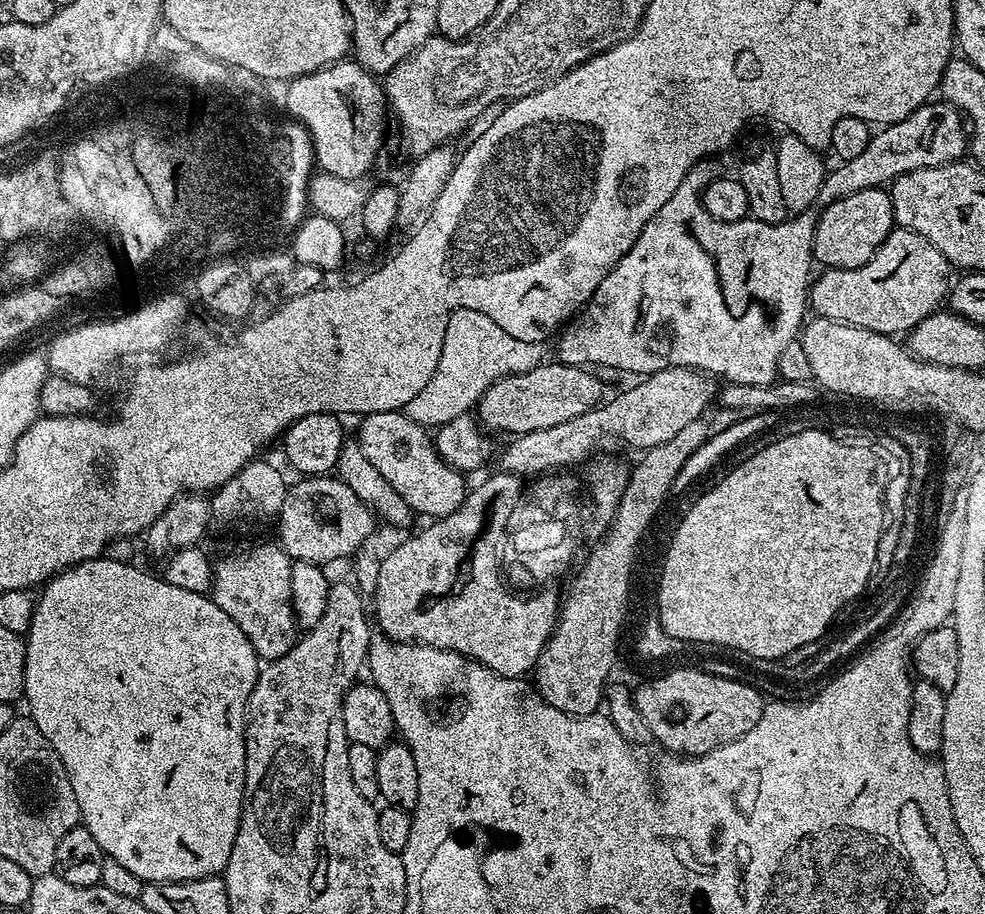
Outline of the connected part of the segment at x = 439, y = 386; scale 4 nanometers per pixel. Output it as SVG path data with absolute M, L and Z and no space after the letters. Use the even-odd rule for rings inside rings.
M459 308L448 315L446 334L442 342L442 354L434 361L432 377L415 398L410 398L406 412L413 418L424 416L458 418L471 413L479 404L482 394L501 376L529 372L545 363L543 343L531 344L518 338L510 338L494 318L486 318L484 312ZM444 400L448 410L444 412Z

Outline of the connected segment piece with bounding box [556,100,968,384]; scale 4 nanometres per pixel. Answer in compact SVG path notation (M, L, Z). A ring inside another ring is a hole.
M937 100L936 103L932 104L933 102L925 102L921 104L919 107L917 107L914 111L907 113L904 117L904 119L898 121L893 121L892 123L889 123L886 128L879 132L879 130L876 133L873 133L872 138L870 142L866 144L866 149L862 150L861 153L857 155L857 157L848 159L845 161L841 161L838 164L838 168L832 169L825 175L822 188L819 191L818 197L815 198L815 202L811 204L810 207L808 207L806 210L795 213L794 215L791 215L787 220L784 221L783 224L767 224L766 222L758 222L757 220L751 219L751 218L745 218L742 220L739 220L738 222L722 222L718 218L714 218L707 210L705 210L703 203L702 203L702 188L701 185L698 183L695 184L694 180L692 178L689 178L687 180L684 180L682 182L682 186L678 186L678 190L674 190L674 194L670 194L670 199L666 201L666 206L662 206L662 210L658 210L658 214L654 218L650 218L650 222L646 222L646 226L643 230L641 230L640 233L636 235L636 241L634 242L634 246L631 248L625 256L621 258L619 262L617 262L611 270L608 271L608 276L606 278L602 278L602 282L598 286L598 290L596 293L591 296L591 298L588 299L588 303L584 305L583 308L580 309L579 312L576 313L575 316L572 317L571 320L568 321L567 324L564 325L562 331L559 333L560 341L556 344L556 352L558 355L559 363L561 364L579 364L581 366L596 366L592 364L605 364L608 368L621 368L624 372L640 372L639 374L651 374L654 372L657 372L658 370L666 370L667 368L694 368L698 372L706 372L709 376L713 378L721 378L720 376L725 376L723 379L727 381L729 384L739 384L741 380L767 380L768 381L768 364L772 364L772 360L778 360L778 354L782 354L782 350L786 350L786 346L790 341L797 339L799 337L801 331L802 331L802 325L805 323L806 315L804 316L804 308L806 312L806 305L809 303L810 300L810 275L808 276L808 271L811 270L812 264L814 265L814 257L812 254L812 234L816 230L816 224L821 218L821 214L826 208L826 206L833 205L834 202L841 200L844 197L850 197L851 194L856 194L859 192L859 190L866 190L866 189L872 189L872 188L878 188L883 187L886 185L889 185L892 183L893 180L896 180L898 177L900 177L904 173L910 173L914 170L920 170L920 169L926 169L930 166L940 166L940 165L946 165L946 164L952 164L956 161L959 161L963 156L961 156L963 153L964 155L967 153L968 150L968 132L966 129L965 121L960 115L960 112L957 111L955 107L953 107L951 104L945 104L943 101Z

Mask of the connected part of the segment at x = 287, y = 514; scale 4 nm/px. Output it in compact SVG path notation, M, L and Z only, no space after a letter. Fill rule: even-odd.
M335 475L296 478L287 485L278 519L275 521L278 543L291 560L329 566L335 560L355 557L372 536L377 517L355 496L354 491Z

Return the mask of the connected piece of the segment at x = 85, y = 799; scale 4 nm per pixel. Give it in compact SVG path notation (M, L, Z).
M105 558L83 560L73 568L56 573L43 585L44 597L42 594L37 599L24 640L23 699L28 700L27 715L47 736L58 758L62 758L70 786L74 786L74 798L78 798L83 827L90 830L94 842L98 842L107 859L126 866L130 874L138 874L140 880L149 884L220 876L230 862L230 850L234 850L234 838L238 834L240 815L244 809L244 726L248 699L254 690L262 661L254 646L250 646L250 638L238 630L238 622L218 607L211 595L190 594L190 590L170 586L170 582L159 575L151 576L136 567L135 563L123 564Z

